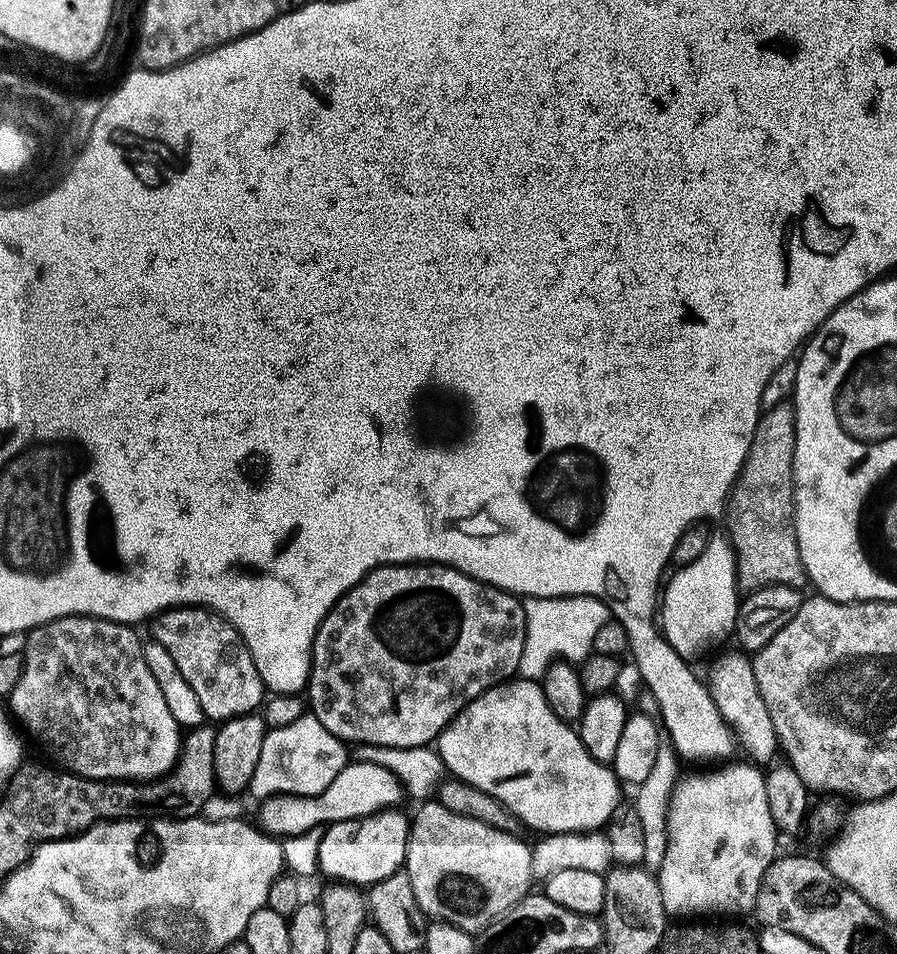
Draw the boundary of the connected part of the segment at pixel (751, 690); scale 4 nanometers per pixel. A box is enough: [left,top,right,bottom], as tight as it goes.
[706,651,781,765]

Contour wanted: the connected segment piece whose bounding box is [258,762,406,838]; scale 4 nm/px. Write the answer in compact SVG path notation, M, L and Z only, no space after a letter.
M375 762L369 764L349 763L348 767L338 774L338 778L319 798L301 796L273 796L271 800L263 801L260 807L259 827L267 835L277 838L297 838L315 833L319 824L331 826L364 820L379 812L386 812L400 806L406 800L406 791L395 774L390 773Z

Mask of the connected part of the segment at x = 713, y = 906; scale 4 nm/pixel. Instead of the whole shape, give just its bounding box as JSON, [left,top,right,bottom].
[658,762,778,918]

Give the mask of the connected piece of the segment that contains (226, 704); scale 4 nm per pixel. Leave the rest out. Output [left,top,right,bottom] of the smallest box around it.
[151,608,266,722]

